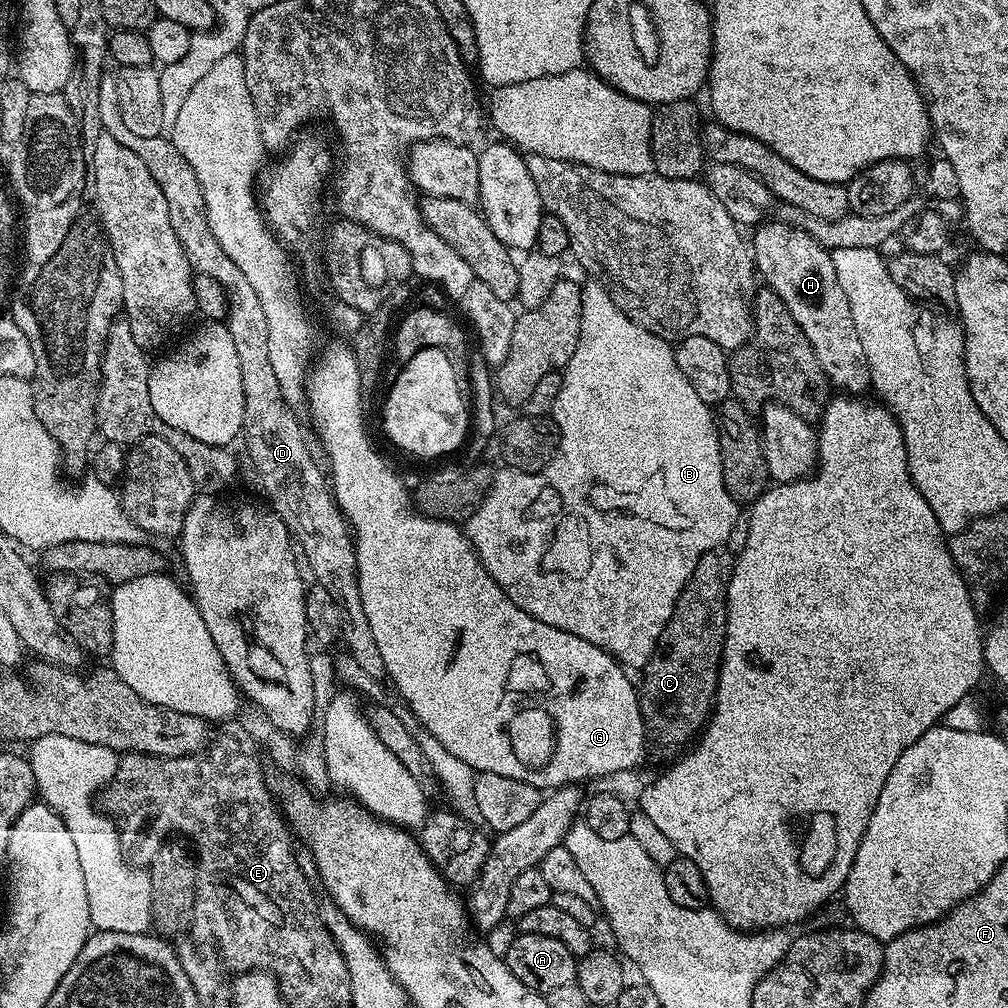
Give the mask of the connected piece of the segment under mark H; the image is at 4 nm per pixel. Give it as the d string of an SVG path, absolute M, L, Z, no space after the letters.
M764 222L750 236L750 251L754 267L763 283L785 304L788 313L800 327L818 358L818 366L825 372L833 389L859 397L874 384L872 372L862 351L854 314L850 314L848 292L842 290L834 270L832 252L818 243L795 223L768 224Z

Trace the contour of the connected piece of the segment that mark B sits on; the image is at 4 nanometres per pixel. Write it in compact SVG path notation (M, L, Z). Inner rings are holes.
M599 282L592 283L588 285L585 283L580 289L582 294L582 326L580 327L578 346L574 350L568 366L562 370L562 390L558 392L558 398L552 407L551 419L555 420L556 428L560 432L560 445L557 446L556 455L552 458L552 461L556 464L556 520L548 520L548 496L542 496L542 520L540 520L540 480L516 480L516 469L504 466L501 467L500 473L497 471L493 475L492 487L488 489L488 499L484 500L482 506L478 506L478 510L474 510L474 514L466 521L467 525L472 527L472 532L470 528L470 533L467 537L468 541L472 543L472 548L478 554L478 558L486 566L486 570L494 578L494 582L498 582L498 586L502 586L502 590L510 598L510 602L514 602L522 610L526 610L526 614L546 622L546 626L554 626L558 630L566 630L570 634L578 634L578 638L586 638L586 642L594 642L594 646L611 652L624 665L625 669L633 670L632 668L636 668L636 670L643 670L648 665L650 657L660 647L660 635L664 633L664 628L674 614L678 598L684 593L684 587L686 587L688 580L694 574L694 566L698 566L698 558L702 558L702 554L706 554L711 548L718 548L729 543L727 540L731 538L732 531L736 528L736 519L739 518L742 508L734 498L730 498L730 494L724 485L724 471L722 470L722 457L720 457L720 432L716 429L717 417L714 415L710 405L702 402L702 398L698 398L698 390L686 378L686 374L682 374L682 370L678 370L678 362L676 361L673 345L667 340L661 339L660 336L655 336L654 333L642 326L632 323L632 319L612 300L607 288Z

